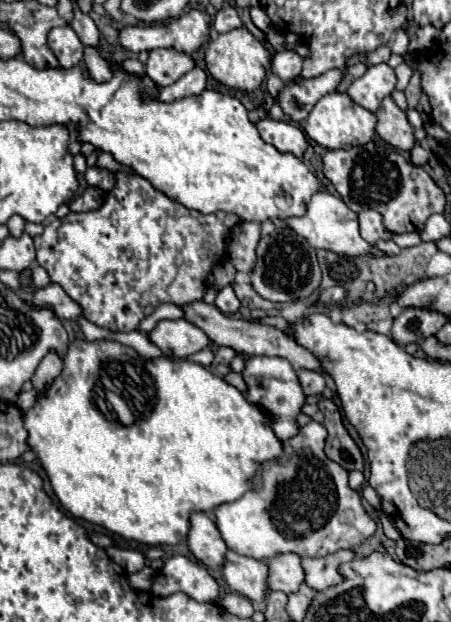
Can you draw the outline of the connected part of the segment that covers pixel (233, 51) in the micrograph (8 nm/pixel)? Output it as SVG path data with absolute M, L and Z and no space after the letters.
M242 27L242 29L232 29L228 33L214 37L206 45L204 61L210 75L222 85L230 89L240 89L240 91L256 91L266 79L266 71L270 69L272 57L270 57L270 51L246 27Z

